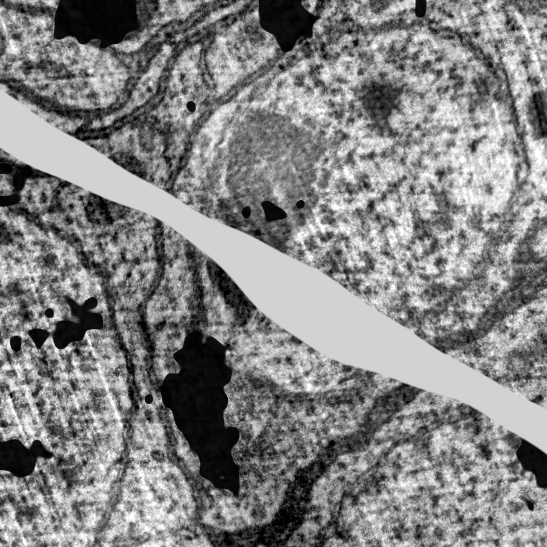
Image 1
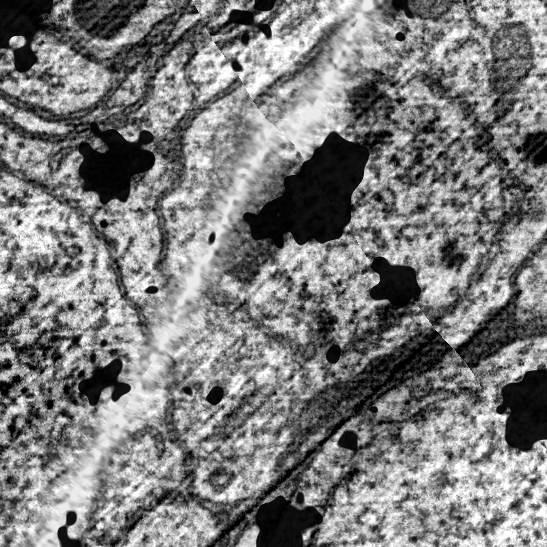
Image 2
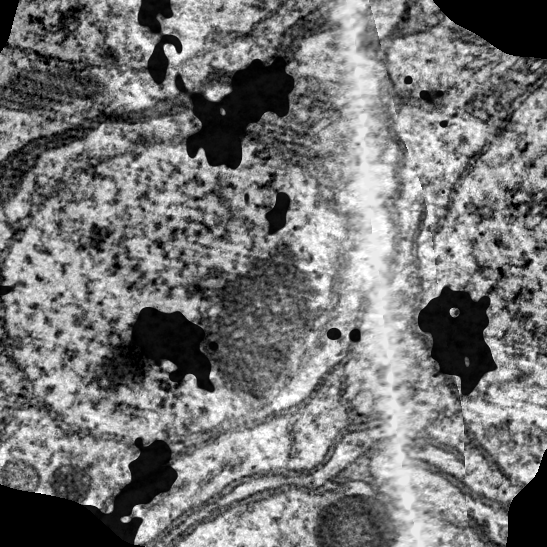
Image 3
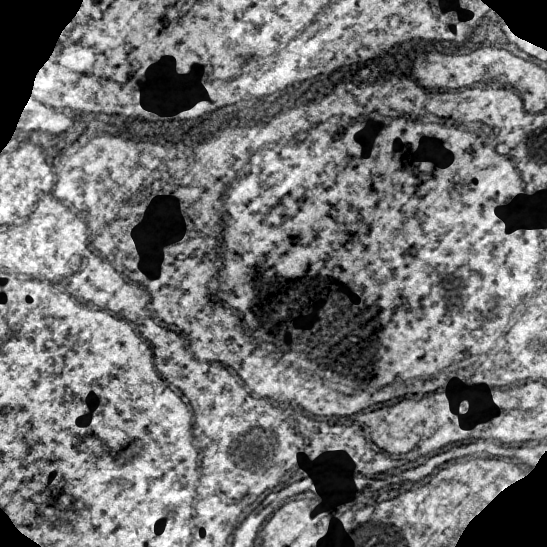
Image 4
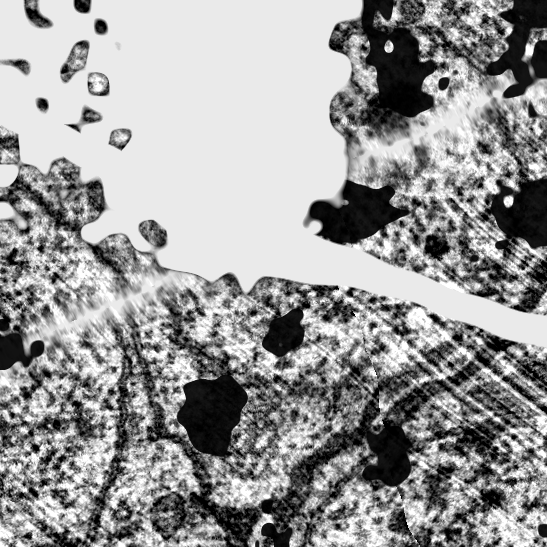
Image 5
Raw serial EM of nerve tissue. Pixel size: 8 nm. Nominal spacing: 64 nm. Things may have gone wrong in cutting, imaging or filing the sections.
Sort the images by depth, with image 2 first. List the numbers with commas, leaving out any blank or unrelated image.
2, 4, 1, 3, 5

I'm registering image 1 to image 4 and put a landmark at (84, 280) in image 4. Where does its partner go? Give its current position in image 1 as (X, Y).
(143, 446)

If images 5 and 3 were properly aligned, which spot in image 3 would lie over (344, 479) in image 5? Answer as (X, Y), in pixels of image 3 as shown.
(237, 39)

